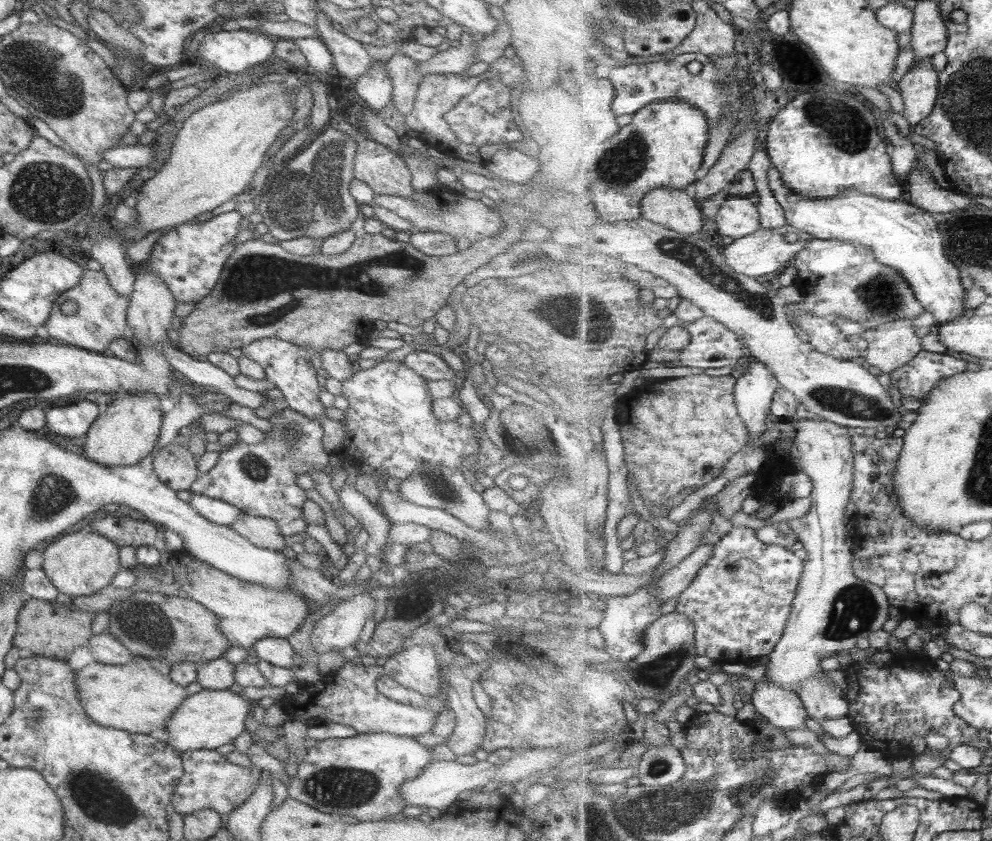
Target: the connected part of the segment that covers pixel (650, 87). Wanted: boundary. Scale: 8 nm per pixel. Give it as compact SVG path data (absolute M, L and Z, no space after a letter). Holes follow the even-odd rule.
M689 52L681 54L673 60L659 60L658 62L648 62L644 64L613 64L605 67L604 73L615 85L616 97L612 107L617 116L623 114L634 115L639 109L650 105L655 101L665 99L675 99L684 103L691 103L698 106L711 122L711 127L724 117L724 112L729 109L736 116L736 124L739 123L740 116L737 115L741 108L741 86L736 81L735 76L722 72L716 65L712 57L699 52ZM699 61L702 69L696 75L689 72L687 64Z

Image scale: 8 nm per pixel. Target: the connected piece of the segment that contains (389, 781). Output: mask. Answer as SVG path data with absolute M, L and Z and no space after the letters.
M357 733L343 739L326 739L317 741L316 746L306 750L306 755L297 765L296 775L289 778L286 786L288 798L301 802L309 808L331 816L349 816L360 822L376 822L387 816L401 813L405 802L397 796L398 788L419 775L423 768L433 762L430 750L419 745L414 738L395 736L395 734Z

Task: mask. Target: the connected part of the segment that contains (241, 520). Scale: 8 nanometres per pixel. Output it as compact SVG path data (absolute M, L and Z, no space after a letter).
M242 513L236 522L232 522L227 527L247 539L252 546L277 552L281 552L283 548L286 548L283 535L279 532L276 522L271 519Z

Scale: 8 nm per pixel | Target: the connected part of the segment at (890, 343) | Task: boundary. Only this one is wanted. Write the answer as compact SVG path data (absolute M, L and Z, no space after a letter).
M913 320L889 322L864 331L861 336L869 342L869 347L862 361L888 374L909 364L922 352L921 338L915 334L917 328L913 327Z

